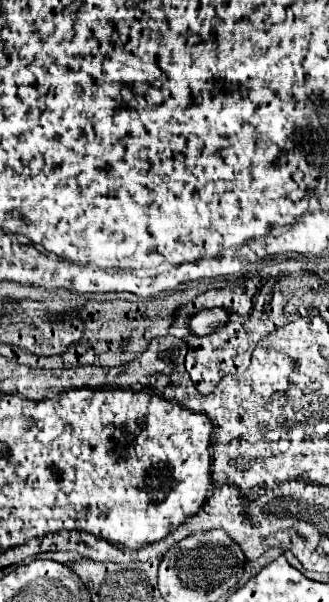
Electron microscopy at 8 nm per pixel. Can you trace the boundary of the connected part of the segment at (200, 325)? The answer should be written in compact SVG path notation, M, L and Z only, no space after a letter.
M225 308L201 310L195 318L189 320L189 328L193 334L205 336L205 334L211 334L211 332L219 330L221 326L225 326L227 320L229 320L229 310L225 310Z

